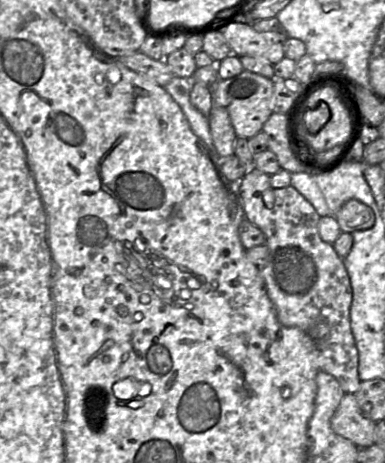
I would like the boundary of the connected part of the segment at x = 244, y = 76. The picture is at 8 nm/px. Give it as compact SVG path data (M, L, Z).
M243 70L237 76L218 80L211 88L215 106L224 107L231 119L237 138L249 140L260 131L273 113L274 78Z

